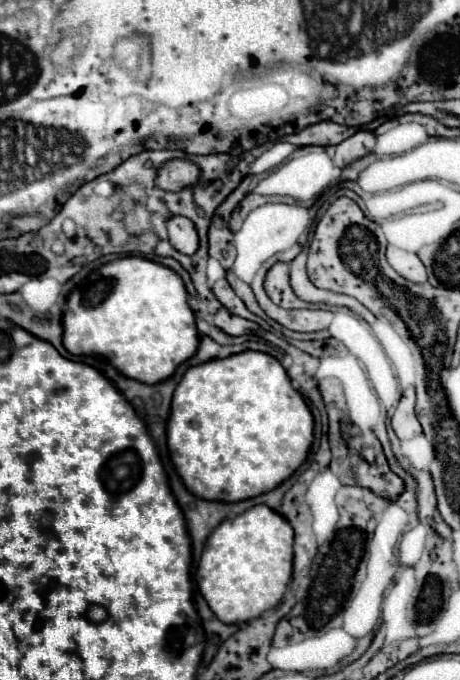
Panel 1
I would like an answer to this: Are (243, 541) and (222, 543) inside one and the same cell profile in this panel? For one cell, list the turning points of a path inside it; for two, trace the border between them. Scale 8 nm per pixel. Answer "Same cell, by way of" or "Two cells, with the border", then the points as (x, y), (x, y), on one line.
Same cell, by way of (232, 543)

